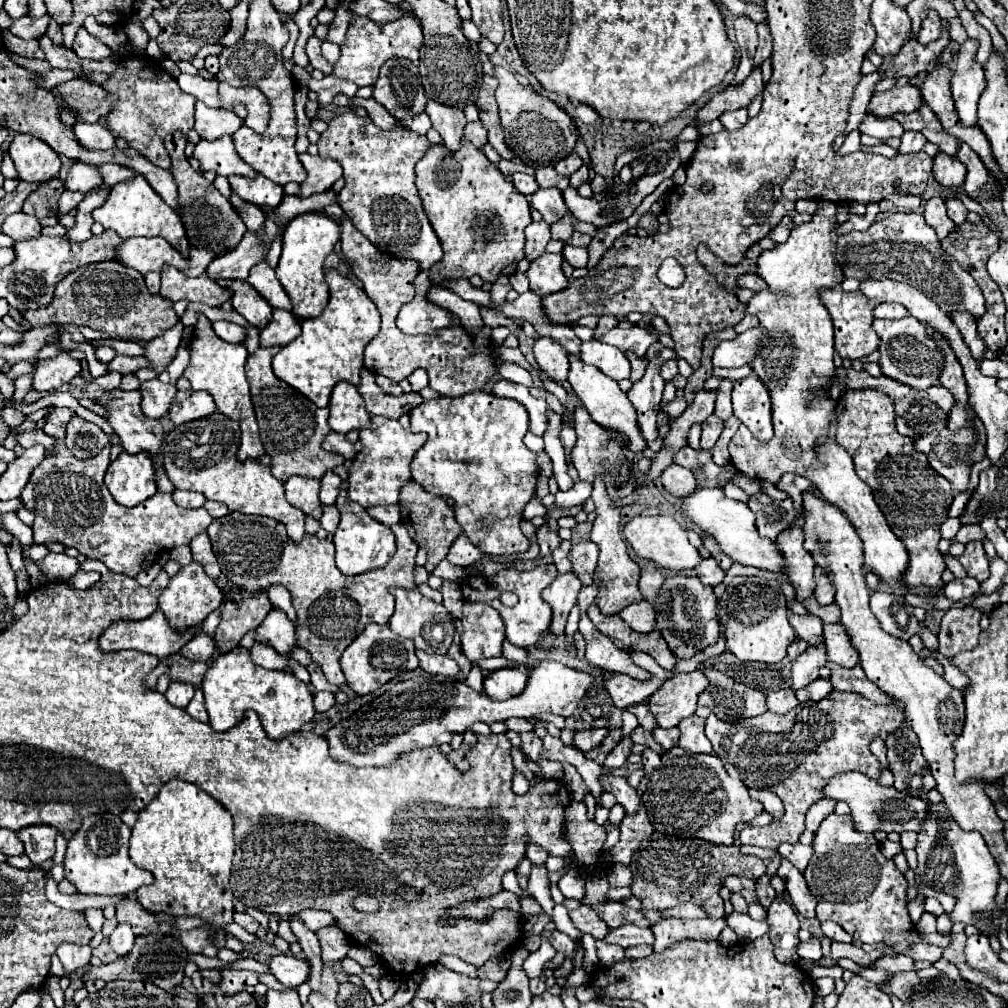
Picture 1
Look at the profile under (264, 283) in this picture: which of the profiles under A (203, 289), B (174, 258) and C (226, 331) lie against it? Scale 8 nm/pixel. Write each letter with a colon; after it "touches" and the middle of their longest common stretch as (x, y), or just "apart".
A: apart
B: apart
C: apart

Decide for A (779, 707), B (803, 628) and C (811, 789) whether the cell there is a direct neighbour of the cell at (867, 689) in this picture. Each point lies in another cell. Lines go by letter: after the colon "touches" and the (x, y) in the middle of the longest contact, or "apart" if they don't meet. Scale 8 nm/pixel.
A: apart
B: apart
C: touches (863, 696)

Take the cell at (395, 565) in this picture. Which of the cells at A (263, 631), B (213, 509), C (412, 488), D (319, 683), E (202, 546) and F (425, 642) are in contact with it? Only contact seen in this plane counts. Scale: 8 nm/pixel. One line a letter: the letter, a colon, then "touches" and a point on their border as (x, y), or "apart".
A: touches (294, 635)
B: touches (221, 517)
C: touches (409, 534)
D: touches (324, 675)
E: touches (214, 553)
F: touches (394, 598)

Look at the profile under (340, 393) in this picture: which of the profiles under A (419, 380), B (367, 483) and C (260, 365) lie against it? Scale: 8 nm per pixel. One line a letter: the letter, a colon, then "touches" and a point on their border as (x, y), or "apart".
A: apart
B: touches (368, 427)
C: touches (328, 419)

